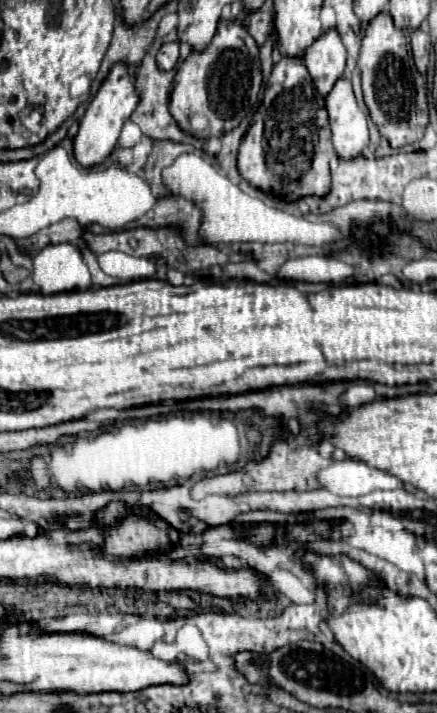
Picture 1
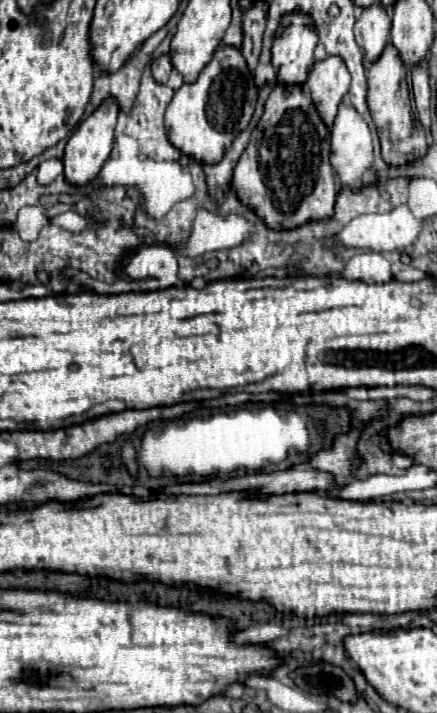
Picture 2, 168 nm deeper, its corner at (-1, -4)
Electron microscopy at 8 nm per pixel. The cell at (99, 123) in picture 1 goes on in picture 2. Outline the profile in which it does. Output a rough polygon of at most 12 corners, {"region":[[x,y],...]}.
{"region":[[117,98],[85,118],[65,146],[65,178],[89,184],[115,142]]}

